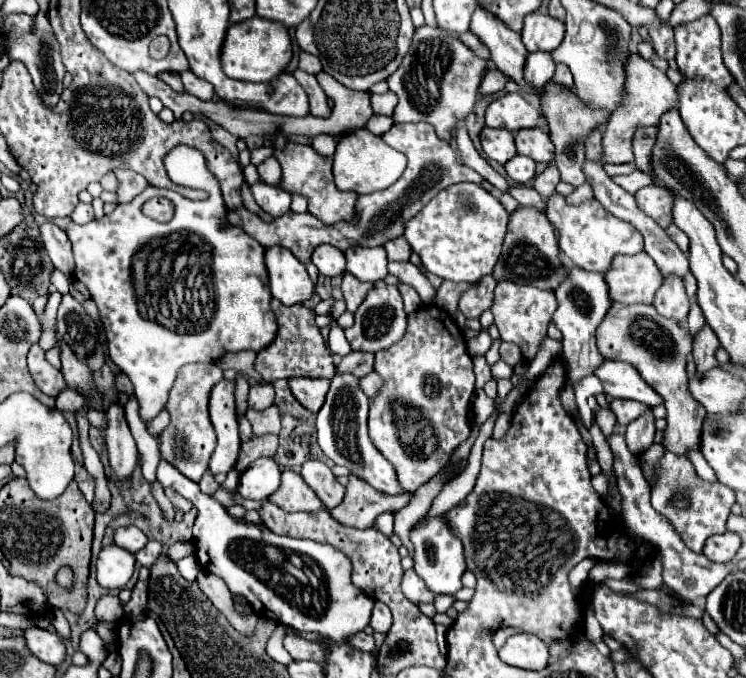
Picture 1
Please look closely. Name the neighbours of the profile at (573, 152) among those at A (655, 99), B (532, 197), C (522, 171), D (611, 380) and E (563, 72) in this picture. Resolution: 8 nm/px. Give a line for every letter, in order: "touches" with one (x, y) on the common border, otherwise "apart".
A: touches (606, 122)
B: apart
C: apart
D: apart
E: touches (561, 85)

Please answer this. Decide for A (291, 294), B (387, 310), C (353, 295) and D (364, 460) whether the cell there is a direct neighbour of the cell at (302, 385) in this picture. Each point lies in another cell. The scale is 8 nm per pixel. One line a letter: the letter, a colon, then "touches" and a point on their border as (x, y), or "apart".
A: apart
B: apart
C: apart
D: touches (325, 396)

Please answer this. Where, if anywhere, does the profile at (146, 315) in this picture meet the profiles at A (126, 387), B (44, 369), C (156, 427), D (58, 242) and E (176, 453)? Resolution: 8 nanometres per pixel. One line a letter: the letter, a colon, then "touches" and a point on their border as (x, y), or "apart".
A: touches (130, 380)
B: apart
C: touches (155, 417)
D: touches (72, 252)
E: touches (179, 371)

